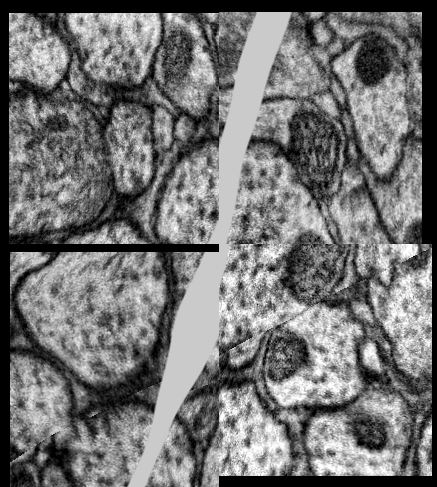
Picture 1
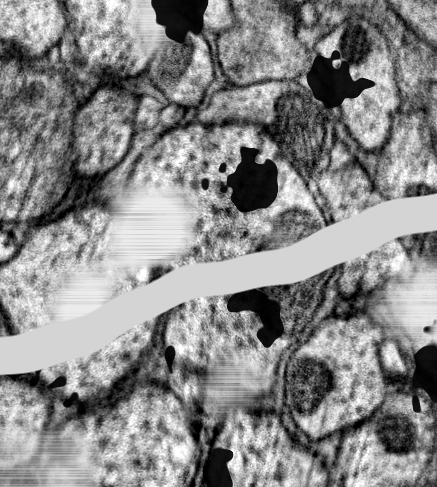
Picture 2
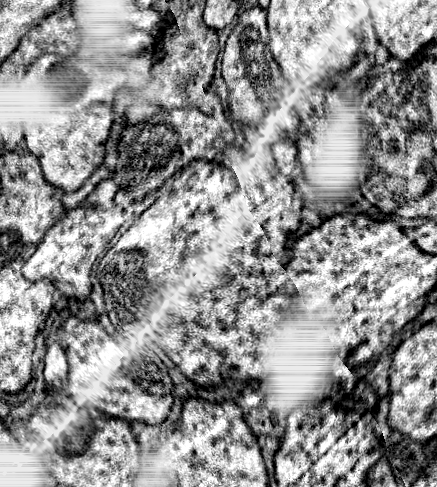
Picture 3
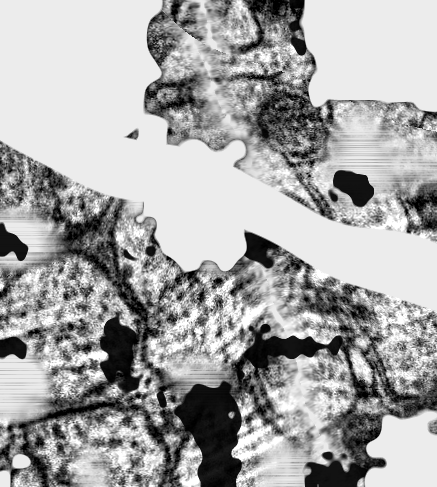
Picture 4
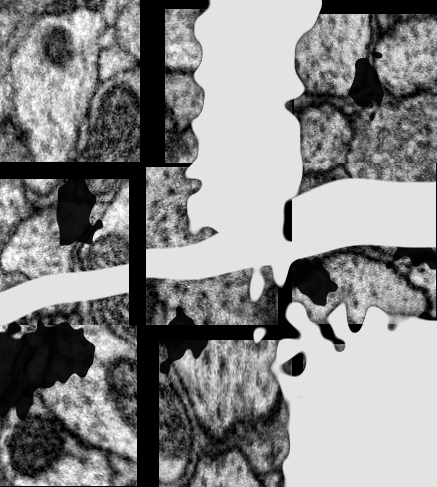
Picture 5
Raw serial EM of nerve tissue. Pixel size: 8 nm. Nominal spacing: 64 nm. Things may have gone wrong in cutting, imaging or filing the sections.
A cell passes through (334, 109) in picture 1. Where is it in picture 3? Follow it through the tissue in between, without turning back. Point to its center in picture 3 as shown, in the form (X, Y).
(142, 110)

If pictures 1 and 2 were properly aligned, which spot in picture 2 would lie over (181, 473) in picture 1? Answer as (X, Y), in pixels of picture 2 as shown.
(183, 451)

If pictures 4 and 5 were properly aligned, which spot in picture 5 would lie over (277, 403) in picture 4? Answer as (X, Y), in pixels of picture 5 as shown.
(174, 472)

